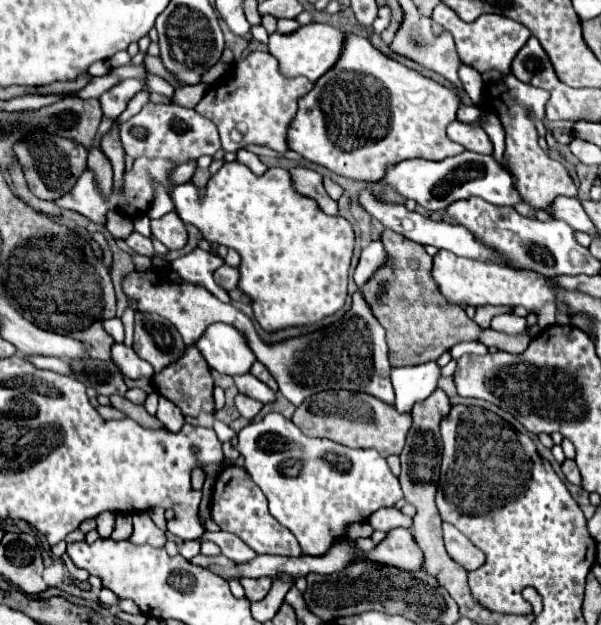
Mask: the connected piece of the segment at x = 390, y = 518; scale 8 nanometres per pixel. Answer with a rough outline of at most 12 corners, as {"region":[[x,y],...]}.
{"region":[[400,509],[376,511],[370,523],[378,531],[410,529],[412,519]]}

